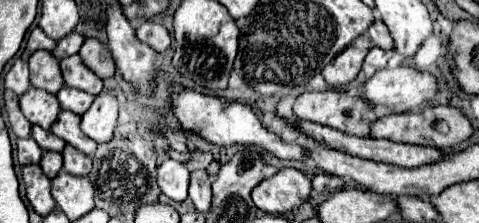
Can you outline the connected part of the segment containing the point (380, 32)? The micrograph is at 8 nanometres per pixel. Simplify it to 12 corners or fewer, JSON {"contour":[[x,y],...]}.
{"contour":[[380,18],[368,34],[376,46],[392,50],[390,30]]}

